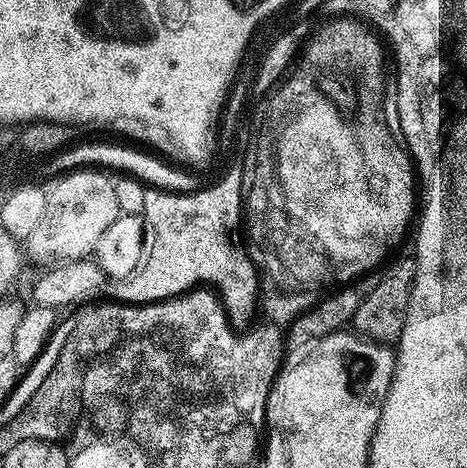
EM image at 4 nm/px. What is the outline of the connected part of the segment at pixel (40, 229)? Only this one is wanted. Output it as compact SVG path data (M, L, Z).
M88 167L55 178L51 182L52 189L47 190L46 211L42 211L38 227L34 227L28 236L27 252L36 254L40 261L48 261L44 263L91 258L98 247L98 241L109 230L110 223L114 223L114 219L121 214L112 182L113 178L107 172L93 171Z

